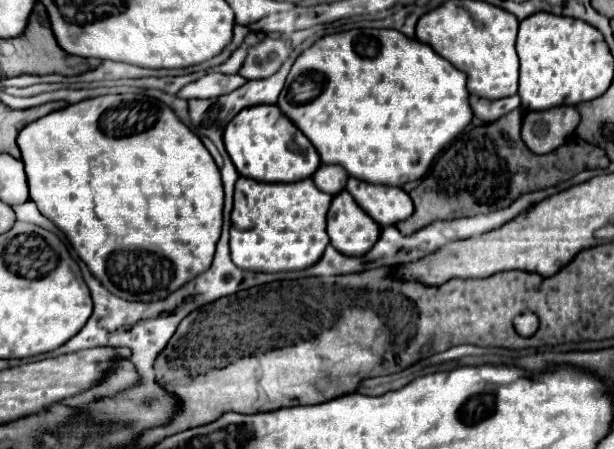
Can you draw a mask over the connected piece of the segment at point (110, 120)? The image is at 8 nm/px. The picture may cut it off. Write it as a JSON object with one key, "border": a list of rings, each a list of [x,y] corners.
{"border":[[[134,93],[102,95],[102,97],[84,99],[72,105],[66,105],[64,109],[58,109],[54,113],[48,113],[48,117],[40,117],[40,121],[28,123],[20,131],[16,143],[22,153],[22,163],[24,163],[24,171],[26,171],[28,187],[30,187],[30,199],[38,205],[40,213],[48,217],[68,237],[78,257],[90,267],[90,271],[98,277],[98,281],[110,293],[122,299],[128,299],[128,301],[156,301],[180,289],[184,283],[188,283],[190,279],[194,279],[196,275],[204,273],[210,267],[214,249],[216,249],[216,241],[220,239],[220,229],[222,229],[224,191],[222,191],[220,171],[212,155],[204,147],[204,143],[162,101],[148,97],[148,95],[134,95]]]}

